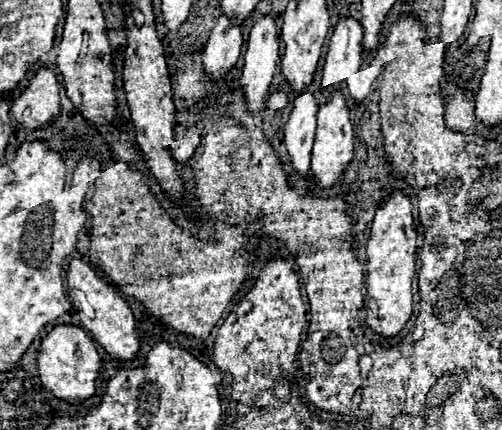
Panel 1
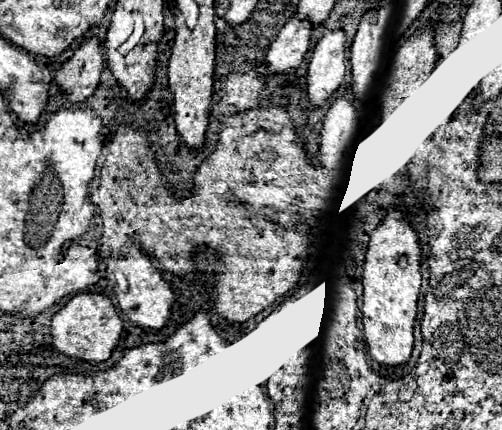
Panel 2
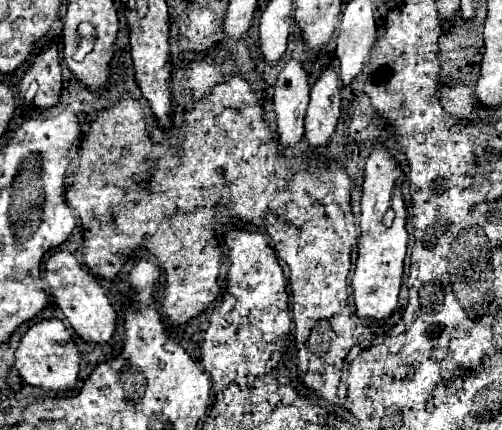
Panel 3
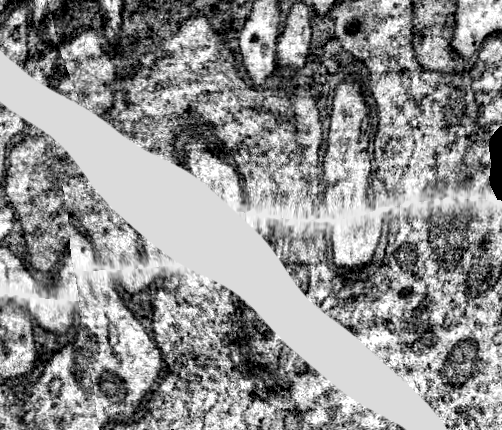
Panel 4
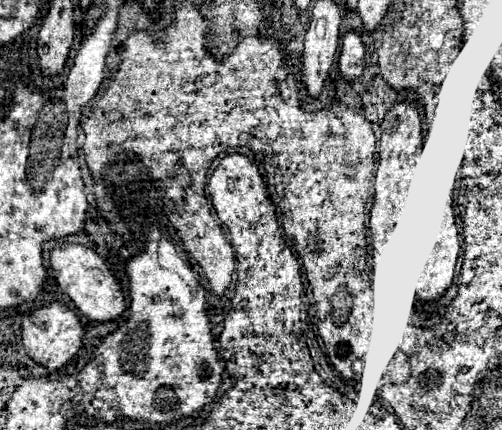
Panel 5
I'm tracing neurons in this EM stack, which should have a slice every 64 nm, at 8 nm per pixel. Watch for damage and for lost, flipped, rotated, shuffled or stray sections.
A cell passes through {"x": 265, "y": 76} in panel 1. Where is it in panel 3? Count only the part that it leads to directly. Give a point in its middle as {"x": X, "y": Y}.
{"x": 274, "y": 27}

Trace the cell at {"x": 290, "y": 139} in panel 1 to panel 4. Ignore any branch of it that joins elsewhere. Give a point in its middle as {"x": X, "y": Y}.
{"x": 257, "y": 39}

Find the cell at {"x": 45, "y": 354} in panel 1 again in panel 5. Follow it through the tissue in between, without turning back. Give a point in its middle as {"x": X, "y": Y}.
{"x": 53, "y": 336}

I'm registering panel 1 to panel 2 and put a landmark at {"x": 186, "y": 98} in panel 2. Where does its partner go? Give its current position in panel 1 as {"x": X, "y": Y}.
{"x": 144, "y": 102}

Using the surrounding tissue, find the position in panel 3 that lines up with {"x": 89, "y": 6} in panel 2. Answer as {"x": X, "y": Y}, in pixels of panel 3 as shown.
{"x": 44, "y": 24}

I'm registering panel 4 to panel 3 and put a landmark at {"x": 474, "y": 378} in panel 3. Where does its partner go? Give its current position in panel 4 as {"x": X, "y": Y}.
{"x": 443, "y": 345}

